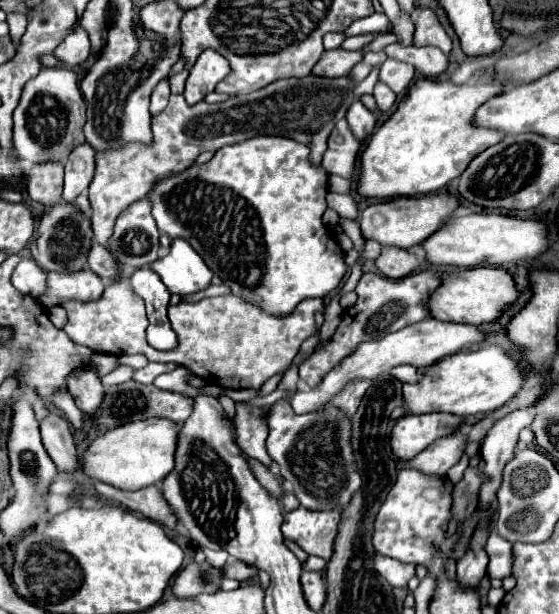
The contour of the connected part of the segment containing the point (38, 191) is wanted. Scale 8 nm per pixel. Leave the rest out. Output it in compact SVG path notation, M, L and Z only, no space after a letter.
M42 163L28 171L28 195L42 203L44 207L52 207L62 199L62 163Z

